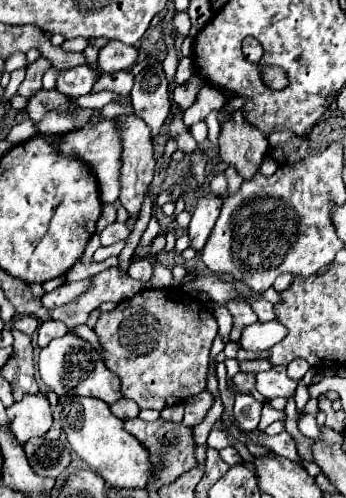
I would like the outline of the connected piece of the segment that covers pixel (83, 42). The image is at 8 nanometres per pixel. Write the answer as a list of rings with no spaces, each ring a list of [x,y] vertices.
[[[77,37],[71,40],[65,40],[60,47],[66,52],[83,52],[88,45],[88,39]]]

